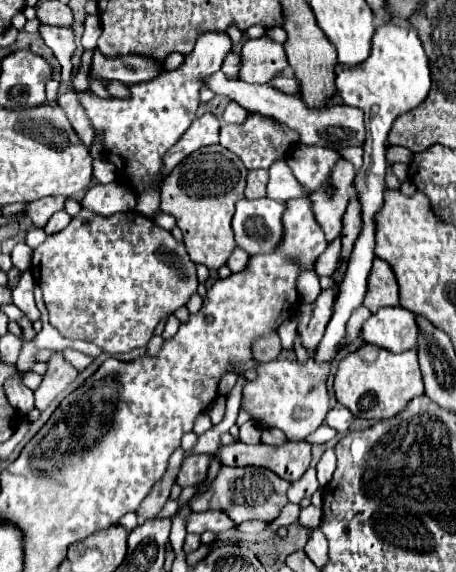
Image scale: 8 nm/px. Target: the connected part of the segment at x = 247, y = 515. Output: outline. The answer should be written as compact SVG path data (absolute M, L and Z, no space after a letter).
M220 467L218 475L212 479L212 485L208 485L204 493L196 495L190 501L190 505L192 505L192 511L196 513L208 511L208 509L224 511L236 525L242 521L252 521L252 519L270 523L280 515L282 507L288 503L286 499L288 487L290 487L288 481L280 479L276 473L262 467Z

